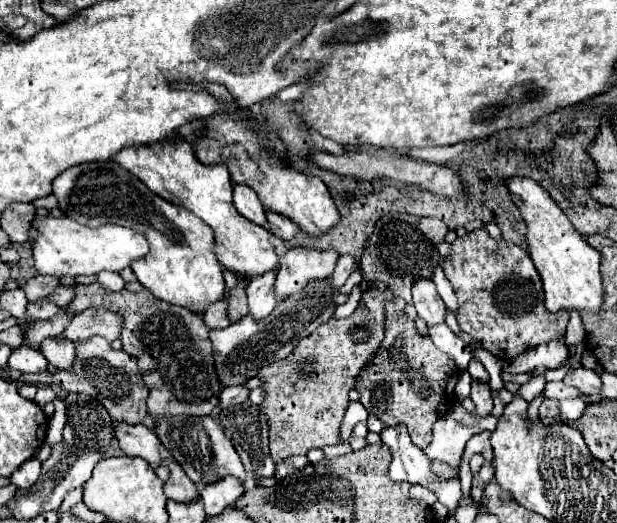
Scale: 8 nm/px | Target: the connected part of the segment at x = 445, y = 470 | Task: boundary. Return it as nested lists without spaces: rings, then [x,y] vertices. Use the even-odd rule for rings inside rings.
[[[433,460],[433,472],[437,472],[437,476],[441,476],[441,480],[447,480],[449,476],[459,476],[459,468],[453,468],[439,460]]]

